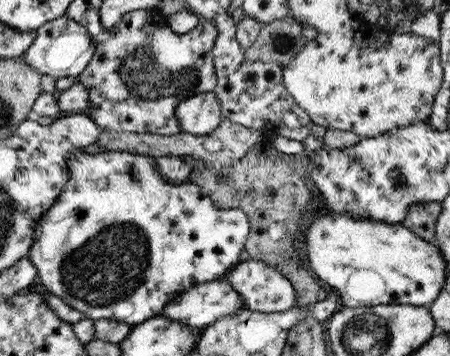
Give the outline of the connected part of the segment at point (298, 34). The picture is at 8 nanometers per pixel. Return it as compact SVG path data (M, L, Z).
M288 16L262 25L254 45L244 50L251 62L276 63L284 66L308 44L303 25Z

